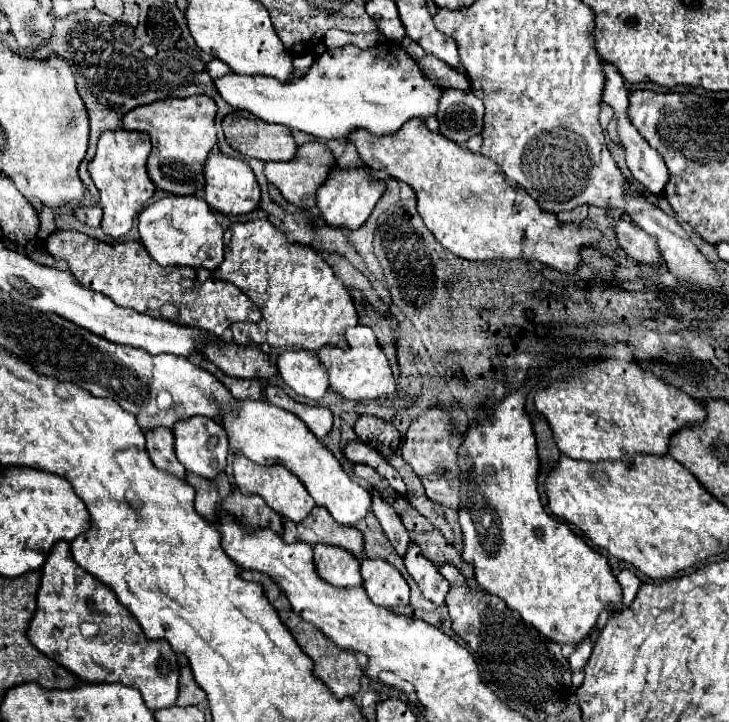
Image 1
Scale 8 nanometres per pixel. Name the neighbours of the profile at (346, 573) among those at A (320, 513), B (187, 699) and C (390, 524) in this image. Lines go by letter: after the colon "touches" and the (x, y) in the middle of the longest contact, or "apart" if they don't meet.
A: touches (339, 547)
B: apart
C: apart

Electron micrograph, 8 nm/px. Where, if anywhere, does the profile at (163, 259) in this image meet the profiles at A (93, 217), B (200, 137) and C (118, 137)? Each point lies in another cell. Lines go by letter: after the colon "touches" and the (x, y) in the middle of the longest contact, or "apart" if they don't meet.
A: apart
B: touches (184, 195)
C: touches (143, 206)

